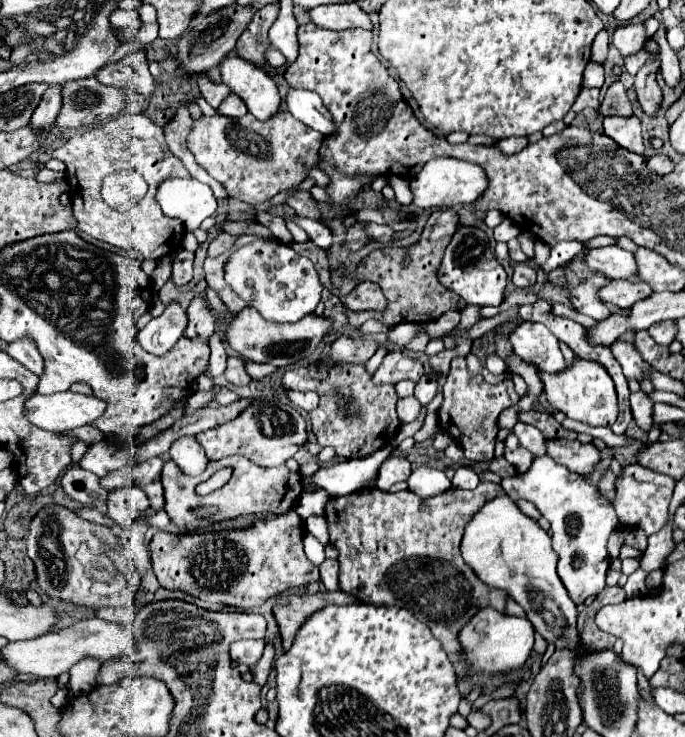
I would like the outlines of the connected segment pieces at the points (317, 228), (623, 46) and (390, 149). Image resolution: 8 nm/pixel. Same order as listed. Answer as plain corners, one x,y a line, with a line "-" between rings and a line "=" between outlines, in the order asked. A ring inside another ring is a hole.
298,214
286,216
284,220
286,220
286,222
294,222
296,226
304,228
306,234
310,236
310,240
312,240
316,246
320,246
320,248
324,248
324,250
328,250
328,248
332,246
332,232
330,232
330,228
328,228
326,224
316,222
316,220
310,220
310,218
302,218
302,216
298,216
=
618,24
614,28
614,34
612,34
612,44
626,58
626,56
636,54
638,50
642,50
642,42
646,42
646,38
648,38
648,34
644,32
644,28
640,24
632,24
630,32
624,32
624,26
=
304,24
298,30
300,52
286,68
284,78
292,88
306,88
320,94
326,110
334,118
336,132
328,134
318,152
318,168
328,174
330,184
326,194
332,204
346,206
358,192
370,184
376,174
396,174
414,178
418,170
430,160
442,156
442,146
436,136
428,132
404,102
398,82
386,72
376,54
372,54
372,32
364,28
326,30
-
382,100
392,102
392,114
382,126

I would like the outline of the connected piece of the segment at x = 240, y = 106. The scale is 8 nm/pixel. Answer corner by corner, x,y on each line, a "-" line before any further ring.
228,94
228,98
222,100
218,112
220,112
220,114
226,114
226,116
230,116
230,118
240,118
242,114
248,112
248,108
246,108
246,104
242,102
242,98
238,98
236,94

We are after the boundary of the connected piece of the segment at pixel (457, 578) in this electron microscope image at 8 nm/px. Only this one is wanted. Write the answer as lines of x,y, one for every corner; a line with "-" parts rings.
480,482
474,490
450,488
444,494
426,500
418,498
410,490
392,494
380,488
362,488
346,496
330,498
324,514
328,522
330,544
338,550
340,590
344,590
346,594
354,594
360,602
410,610
420,622
424,622
432,630
434,638
440,640
442,648
450,656
458,656
458,642
454,642
454,634
458,634
458,630
466,624
466,618
470,618
470,614
476,614
482,606
494,606
496,610
504,610
506,592
486,586
460,556
464,526
486,502
498,496
504,496
500,484

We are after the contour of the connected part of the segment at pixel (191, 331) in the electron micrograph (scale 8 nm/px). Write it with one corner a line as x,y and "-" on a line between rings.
194,294
190,306
188,306
188,318
190,318
190,324
186,328
186,336
188,338
210,338
212,330
214,330
214,314
210,312
206,300
202,298
202,294

